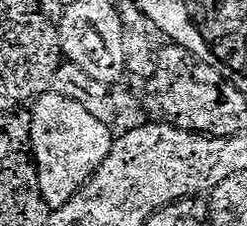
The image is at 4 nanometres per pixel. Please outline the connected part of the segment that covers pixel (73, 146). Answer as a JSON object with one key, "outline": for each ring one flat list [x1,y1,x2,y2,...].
{"outline":[[47,116,43,124,31,124,31,151,39,169,39,189,45,202,51,209,60,208,69,198,91,178,91,173,99,167,99,163,110,154,113,139,106,123,99,127,99,132,83,132,83,128,71,128,71,124,63,124,63,120,55,120,55,116]]}

